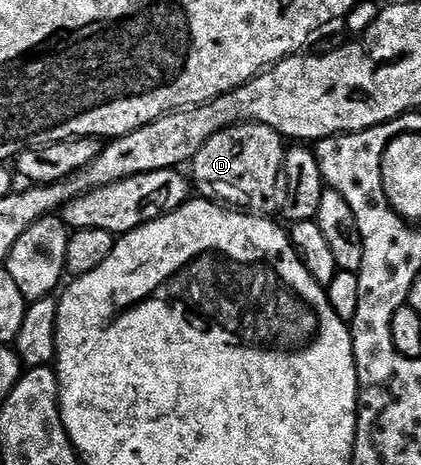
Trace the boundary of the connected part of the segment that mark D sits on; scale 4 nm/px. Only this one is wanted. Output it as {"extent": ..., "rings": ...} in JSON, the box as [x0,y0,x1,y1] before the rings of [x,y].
{"extent":[190,124,288,218],"rings":[[[235,124],[233,128],[213,131],[209,136],[212,137],[209,140],[207,137],[201,143],[198,154],[190,162],[190,176],[195,187],[196,184],[200,187],[199,195],[204,198],[215,198],[237,210],[269,218],[283,213],[284,207],[288,205],[288,183],[284,173],[285,137],[266,124]]]}

